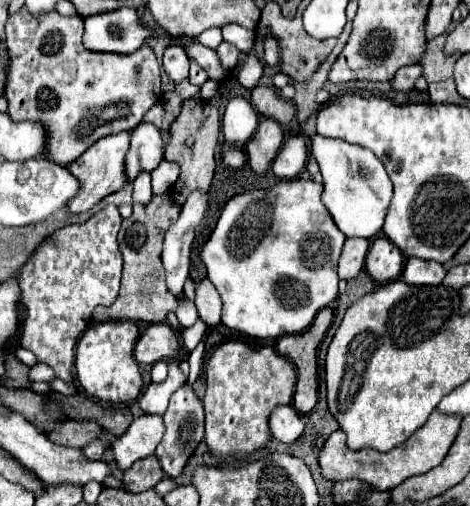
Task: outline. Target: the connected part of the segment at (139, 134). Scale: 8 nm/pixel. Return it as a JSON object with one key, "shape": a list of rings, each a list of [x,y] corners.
{"shape":[[[140,123],[132,131],[130,151],[128,151],[128,181],[140,171],[152,171],[162,161],[162,137],[154,123]]]}

